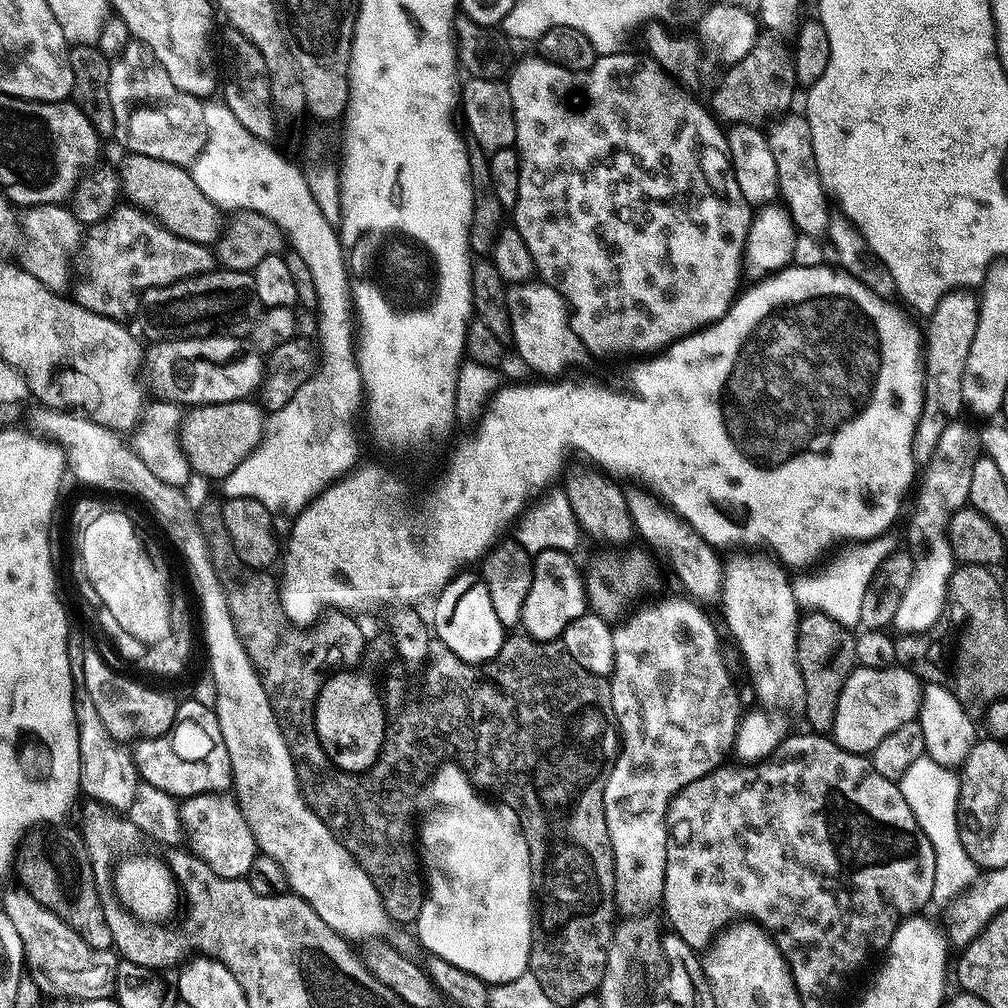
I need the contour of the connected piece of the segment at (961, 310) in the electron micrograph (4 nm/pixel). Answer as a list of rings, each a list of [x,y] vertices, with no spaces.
[[[968,290],[948,292],[941,298],[938,306],[927,317],[926,347],[924,353],[924,409],[918,418],[918,426],[912,443],[912,453],[917,465],[925,466],[942,438],[946,426],[961,419],[960,412],[965,411],[962,398],[962,376],[973,345],[974,332],[978,327],[980,301]]]

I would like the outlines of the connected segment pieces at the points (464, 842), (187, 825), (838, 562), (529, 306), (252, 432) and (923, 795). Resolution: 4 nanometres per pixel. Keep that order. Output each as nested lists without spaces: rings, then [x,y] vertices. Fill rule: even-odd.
[[[444,762],[440,769],[432,776],[428,788],[420,792],[420,808],[424,813],[418,816],[418,856],[422,861],[422,876],[426,881],[426,899],[420,906],[420,912],[414,923],[415,939],[425,948],[425,953],[446,958],[446,962],[454,962],[462,970],[474,974],[485,984],[505,984],[514,978],[525,975],[528,972],[528,955],[530,954],[530,942],[532,941],[532,917],[534,915],[534,897],[532,894],[532,875],[529,870],[528,850],[524,847],[524,832],[521,828],[521,818],[513,808],[507,808],[503,804],[487,804],[485,797],[468,780],[468,774],[457,767],[454,762]],[[498,814],[503,820],[514,824],[492,824],[498,822]]]
[[[203,792],[197,796],[186,796],[179,801],[180,821],[184,827],[184,840],[192,855],[197,856],[214,874],[222,878],[234,878],[239,880],[247,877],[248,870],[254,858],[258,855],[256,839],[246,822],[246,818],[240,809],[240,803],[236,801],[235,795],[225,792]]]
[[[882,535],[876,537],[874,540],[853,543],[851,546],[845,547],[848,549],[841,556],[834,557],[821,572],[809,571],[807,574],[797,575],[800,577],[795,577],[792,580],[792,593],[797,605],[808,612],[821,612],[832,618],[834,622],[838,622],[844,628],[849,630],[855,629],[855,624],[859,625],[861,623],[862,606],[869,599],[868,587],[871,586],[872,579],[876,576],[876,571],[881,571],[885,558],[894,551],[894,544],[891,544],[888,539],[887,535]]]
[[[525,282],[507,289],[512,303],[512,344],[520,360],[533,368],[540,378],[560,378],[567,368],[580,364],[586,355],[583,341],[572,329],[568,303],[550,285],[543,282]]]
[[[255,399],[235,400],[225,404],[201,404],[183,417],[180,425],[180,449],[188,459],[188,467],[200,476],[223,481],[260,444],[264,436],[266,413]]]
[[[922,755],[918,762],[906,770],[898,781],[902,790],[902,798],[910,806],[920,829],[930,838],[930,846],[934,850],[934,890],[933,901],[938,905],[947,906],[967,892],[971,884],[978,879],[976,863],[966,854],[960,837],[960,815],[958,814],[958,798],[960,797],[960,777],[955,771],[938,762],[928,755]]]

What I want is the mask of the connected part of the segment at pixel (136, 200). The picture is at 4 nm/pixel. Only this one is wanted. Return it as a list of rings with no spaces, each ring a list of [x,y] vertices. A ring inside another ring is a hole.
[[[128,154],[125,157],[124,165],[118,168],[118,175],[123,199],[131,207],[148,213],[156,223],[170,230],[170,234],[178,234],[178,238],[209,246],[215,245],[226,227],[225,219],[220,218],[221,209],[210,203],[206,194],[202,194],[202,190],[198,190],[187,167],[162,162],[149,156]]]

